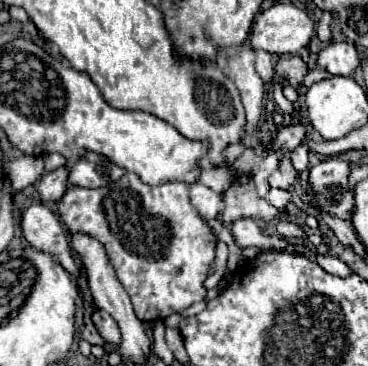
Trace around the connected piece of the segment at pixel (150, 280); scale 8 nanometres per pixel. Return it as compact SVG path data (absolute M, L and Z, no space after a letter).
M125 173L119 181L99 187L99 189L81 189L69 187L63 199L57 203L61 221L71 233L87 233L97 237L117 271L117 279L123 283L125 291L131 297L133 309L141 321L159 321L173 313L183 313L197 301L203 301L207 289L203 281L211 271L215 259L215 235L209 225L197 215L189 203L187 183L165 181L161 185L147 185L135 173Z

